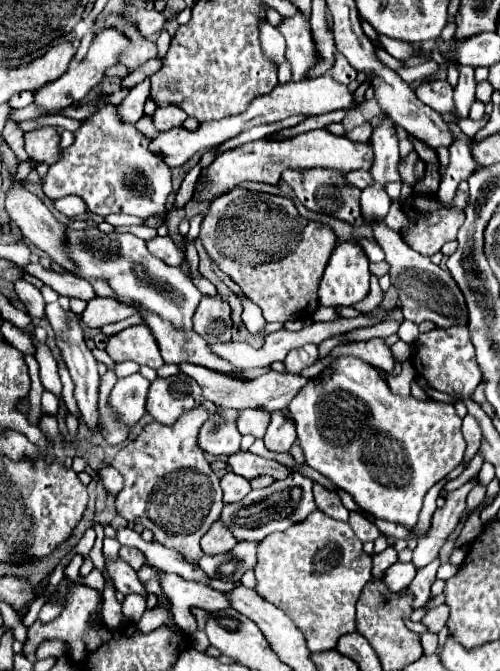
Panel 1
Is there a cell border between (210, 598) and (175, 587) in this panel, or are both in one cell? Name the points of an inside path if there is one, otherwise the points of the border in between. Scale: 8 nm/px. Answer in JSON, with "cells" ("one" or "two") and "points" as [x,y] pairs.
{"cells":"one","points":[[192,595]]}

